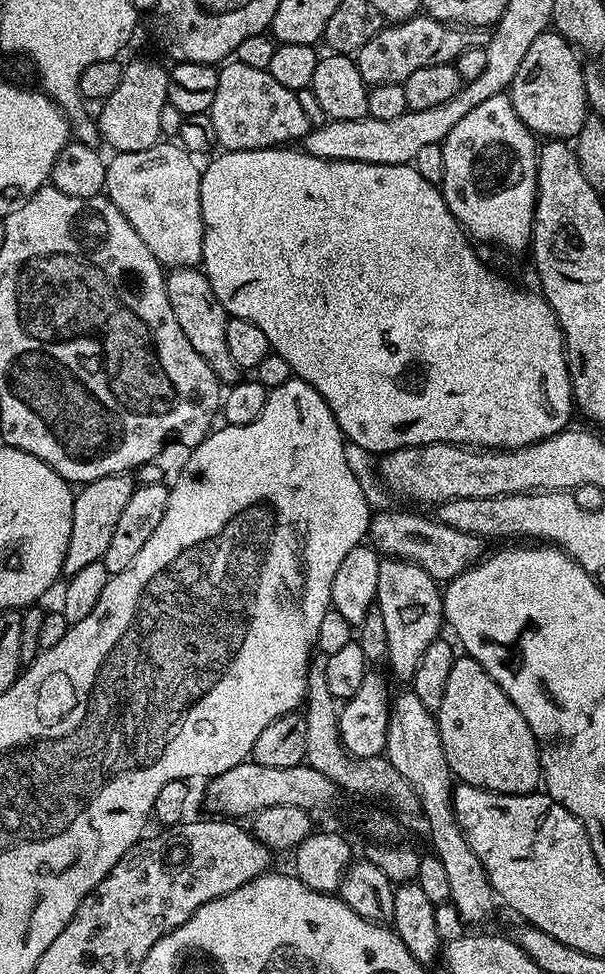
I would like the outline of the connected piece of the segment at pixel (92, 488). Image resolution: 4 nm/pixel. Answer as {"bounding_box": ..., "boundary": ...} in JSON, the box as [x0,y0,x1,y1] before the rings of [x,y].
{"bounding_box":[64,472,134,574],"boundary":[[[119,472],[106,478],[92,480],[83,485],[72,498],[72,529],[70,530],[70,546],[66,546],[64,572],[71,574],[91,563],[103,561],[106,546],[110,546],[110,537],[114,534],[114,525],[126,502],[130,502],[130,494],[134,487],[131,475]]]}

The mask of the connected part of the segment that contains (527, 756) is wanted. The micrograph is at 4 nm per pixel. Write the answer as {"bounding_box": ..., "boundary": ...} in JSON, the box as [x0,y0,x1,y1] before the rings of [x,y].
{"bounding_box":[434,655,541,796],"boundary":[[[461,655],[450,666],[446,694],[442,694],[442,706],[435,709],[434,715],[446,762],[457,781],[507,796],[524,796],[541,787],[536,735],[526,726],[526,718],[518,714],[518,706],[506,698],[502,686],[471,656]]]}

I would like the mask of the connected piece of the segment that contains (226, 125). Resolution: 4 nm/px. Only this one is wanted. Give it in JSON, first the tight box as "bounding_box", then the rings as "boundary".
{"bounding_box":[210,62,310,152],"boundary":[[[235,62],[225,63],[218,71],[218,94],[214,94],[210,115],[216,143],[224,152],[288,146],[303,141],[310,131],[310,115],[302,108],[296,93],[282,86],[282,82],[277,82],[268,70],[254,70],[254,66],[242,66]]]}

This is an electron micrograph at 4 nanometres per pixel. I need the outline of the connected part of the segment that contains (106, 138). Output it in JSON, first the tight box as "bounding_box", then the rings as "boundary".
{"bounding_box":[98,60,169,152],"boundary":[[[132,60],[124,64],[118,90],[103,101],[101,108],[104,109],[98,115],[98,127],[105,145],[108,143],[116,152],[137,152],[161,143],[158,122],[162,106],[168,103],[168,74],[169,69],[156,60]]]}

